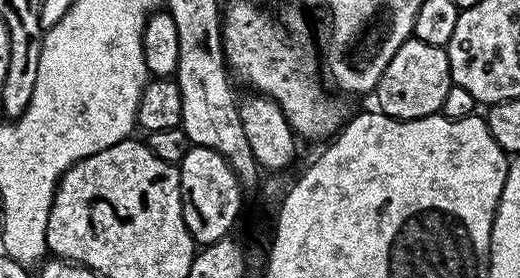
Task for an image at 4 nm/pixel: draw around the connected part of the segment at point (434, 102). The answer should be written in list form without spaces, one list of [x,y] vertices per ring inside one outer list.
[[[410,38],[398,46],[398,54],[390,58],[390,66],[386,66],[382,74],[374,99],[380,103],[377,104],[379,111],[395,120],[417,120],[437,115],[453,86],[447,51],[438,45],[427,45],[426,42]]]

